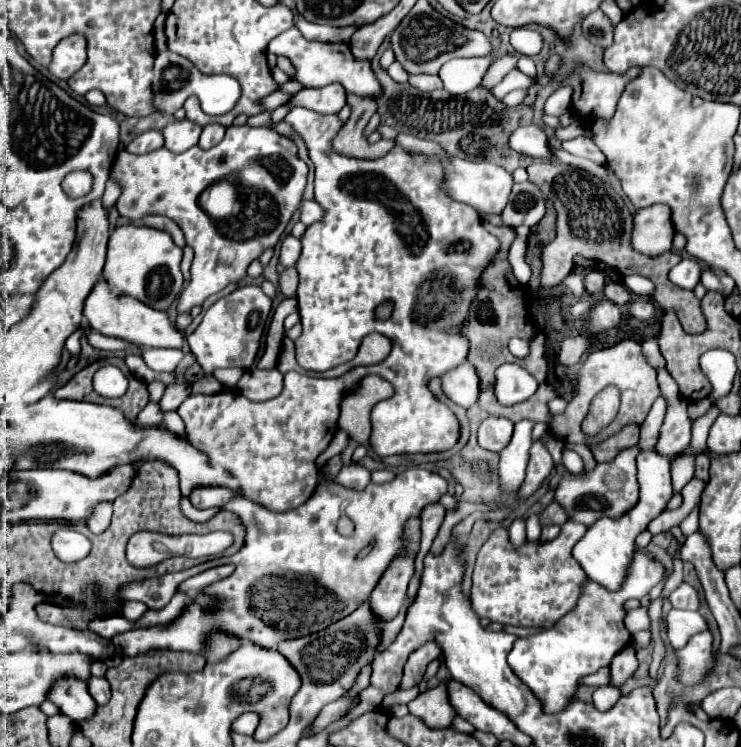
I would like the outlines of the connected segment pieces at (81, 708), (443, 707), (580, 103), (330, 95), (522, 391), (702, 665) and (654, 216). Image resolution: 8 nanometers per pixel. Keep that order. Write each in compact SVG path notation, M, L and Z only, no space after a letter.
M78 677L56 679L48 691L48 701L52 701L60 709L60 713L68 715L72 721L90 717L96 707L96 701L86 689L86 683Z
M440 683L434 689L420 693L408 703L408 709L414 717L422 719L430 729L446 729L456 715L446 699L446 685Z
M634 67L626 73L610 73L578 69L572 77L564 81L564 85L574 87L572 95L572 109L582 119L596 119L596 117L610 117L614 107L624 93L626 85L640 75L642 69Z
M338 83L320 87L320 89L302 89L294 93L288 103L272 111L272 121L274 123L282 121L292 107L306 107L316 113L336 115L344 105L346 105L346 93L342 91L342 87L338 87Z
M504 363L496 369L494 395L498 403L510 407L520 401L526 401L538 389L538 381L520 365Z
M705 630L694 635L688 645L680 651L678 665L680 665L680 681L684 685L694 685L704 679L704 675L712 669L712 633Z
M666 205L642 207L634 213L634 229L630 245L636 253L658 257L672 249L674 227L670 223L670 209Z

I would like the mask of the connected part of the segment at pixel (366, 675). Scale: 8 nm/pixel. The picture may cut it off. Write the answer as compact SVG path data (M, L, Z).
M366 665L362 668L358 675L353 687L345 693L346 697L358 695L363 689L365 689L370 683L371 665Z

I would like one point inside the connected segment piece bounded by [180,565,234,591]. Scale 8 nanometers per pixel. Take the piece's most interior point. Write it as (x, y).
(209, 577)

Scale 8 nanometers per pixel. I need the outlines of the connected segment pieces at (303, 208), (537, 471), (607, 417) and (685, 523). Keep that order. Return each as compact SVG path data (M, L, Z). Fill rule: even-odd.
M302 201L300 207L298 207L298 211L300 211L300 221L304 225L310 225L316 219L322 219L322 215L324 215L322 207L318 207L318 203L312 203L312 201Z
M536 439L530 447L530 461L526 469L526 479L518 489L518 499L524 501L536 493L536 489L542 485L542 481L550 475L552 471L552 457L542 443L542 439Z
M608 385L598 395L602 395L602 397L596 397L590 403L590 411L582 422L582 431L588 435L596 435L602 427L606 427L616 417L616 409L618 409L616 387Z
M698 503L698 505L680 524L680 528L686 537L689 534L694 533L694 531L697 531L699 528L699 506L700 504Z

